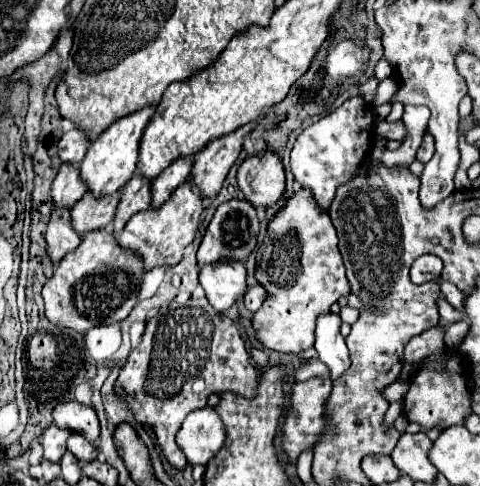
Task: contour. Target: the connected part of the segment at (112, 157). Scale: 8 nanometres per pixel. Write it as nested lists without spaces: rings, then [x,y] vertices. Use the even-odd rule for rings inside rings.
[[[146,107],[138,113],[132,113],[130,117],[124,117],[122,121],[116,121],[114,125],[110,125],[100,137],[98,141],[94,141],[84,157],[84,161],[80,163],[80,179],[86,183],[88,191],[100,199],[104,195],[114,195],[116,191],[120,191],[136,173],[136,161],[138,161],[138,145],[140,145],[140,137],[144,133],[144,127],[148,125],[152,113],[156,107]]]

